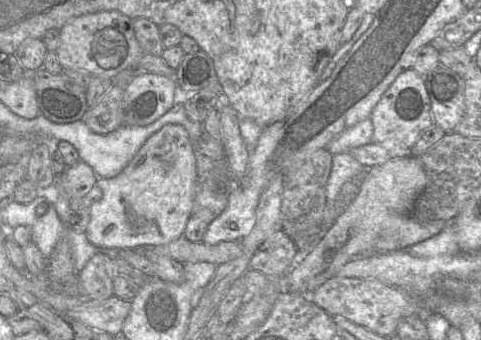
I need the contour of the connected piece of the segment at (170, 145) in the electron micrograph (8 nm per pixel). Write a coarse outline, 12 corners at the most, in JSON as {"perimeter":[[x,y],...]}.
{"perimeter":[[166,124],[99,178],[100,248],[182,237],[197,191],[187,130]]}

